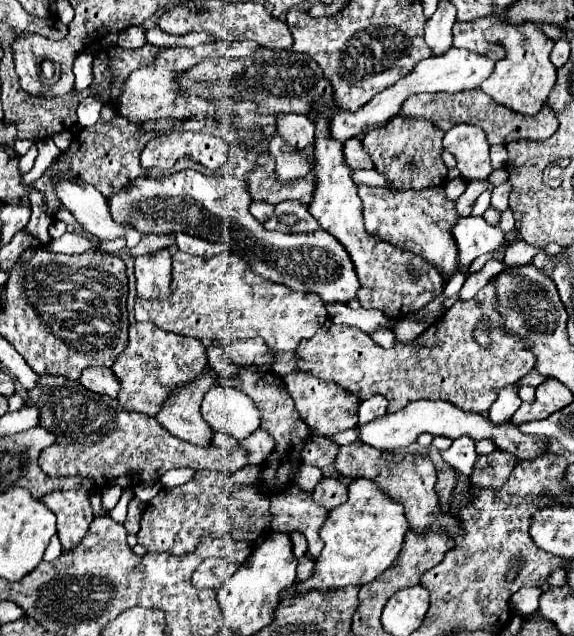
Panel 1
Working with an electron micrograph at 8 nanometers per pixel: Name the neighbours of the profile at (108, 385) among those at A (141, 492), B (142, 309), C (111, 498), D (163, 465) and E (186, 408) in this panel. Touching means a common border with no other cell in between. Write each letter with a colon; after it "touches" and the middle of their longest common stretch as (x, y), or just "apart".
A: apart
B: apart
C: apart
D: touches (94, 390)
E: apart

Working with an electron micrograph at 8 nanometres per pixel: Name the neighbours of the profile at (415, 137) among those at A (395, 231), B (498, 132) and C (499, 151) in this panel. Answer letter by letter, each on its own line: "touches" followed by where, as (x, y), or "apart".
A: touches (413, 188)
B: touches (423, 119)
C: apart

